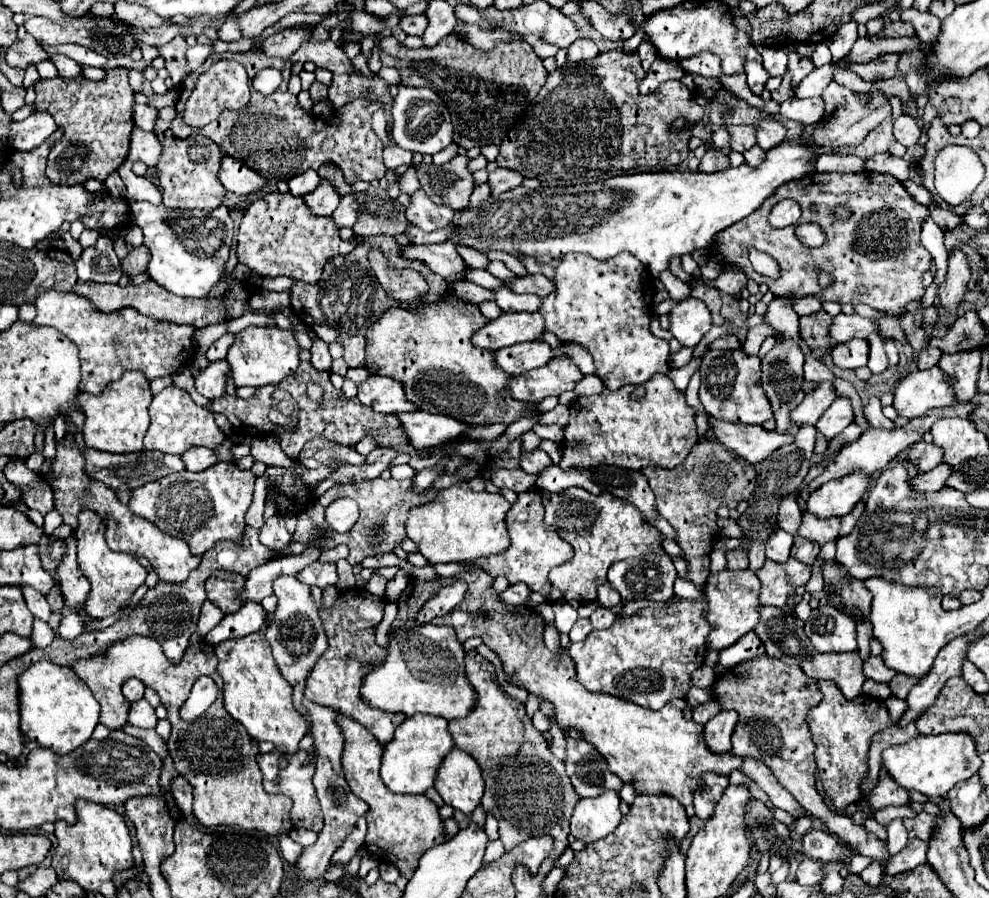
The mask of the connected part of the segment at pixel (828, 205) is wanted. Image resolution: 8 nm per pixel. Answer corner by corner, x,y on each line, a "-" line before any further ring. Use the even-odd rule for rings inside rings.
868,172
868,188
850,192
850,194
832,194
826,192
820,184
820,174
808,174
800,180
792,180
776,190
770,198
762,202
762,206
752,212
748,218
728,226
720,238
716,238
716,246
722,250
722,260
726,266
740,266
748,278
758,284
768,284
770,292
784,298
802,298
802,296
820,296
820,300
834,300
838,304
868,304
876,310
890,310
902,314
902,308
924,296
922,274
930,270
932,256
920,244
920,228
924,218
928,218
928,210
918,204
890,174
-
876,190
876,192
868,192
-
782,198
792,198
800,204
802,216
796,224
786,228
772,228
768,224
770,208
780,202
-
836,204
856,206
852,210
852,218
846,222
834,222
830,212
-
804,222
818,222
826,234
826,242
818,248
804,246
798,236
796,228
-
754,246
760,252
770,254
778,266
780,276
776,280
754,272
748,260
748,248
-
820,272
828,272
834,276
834,282
822,290
818,286

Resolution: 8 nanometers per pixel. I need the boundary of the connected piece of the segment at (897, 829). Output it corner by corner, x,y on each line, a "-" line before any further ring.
900,818
892,820
892,824
888,826
888,844
886,844
888,852
898,854
906,844
908,844
908,832
906,832
902,820

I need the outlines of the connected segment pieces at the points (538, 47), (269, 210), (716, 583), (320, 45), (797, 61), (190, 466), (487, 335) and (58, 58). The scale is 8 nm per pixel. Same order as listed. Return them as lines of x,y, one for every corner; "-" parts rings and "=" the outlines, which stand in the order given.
534,40
532,48
538,54
538,58
542,58
542,60
548,58
548,56
556,56
556,52
558,52
558,46
552,46
552,44
546,44
546,42
540,42
540,40
=
290,192
266,194
246,208
238,230
238,262
262,278
288,276
308,284
320,282
324,264
338,254
340,228
330,216
316,216
302,196
=
722,570
712,574
706,584
708,594
708,622
712,622
712,634
708,636
708,646
714,650
724,650
732,646
738,638
752,632
760,620
760,582
752,570
=
310,38
290,58
290,62
308,62
308,60
314,62
318,68
330,70
334,76
336,74
356,74
358,72
354,68
352,60
344,54
344,50
338,44
334,44
332,40
318,42
318,40
=
796,52
788,54
788,72
792,74
792,86
796,86
796,82
800,82
812,70
814,70
812,60
800,58
=
196,448
196,450
188,450
188,454
182,456
186,462
186,470
192,472
200,472
206,470
210,466
214,466
218,462
218,456
214,450
204,450
204,448
=
516,312
516,314
502,314
496,320
490,320
488,326
476,332
472,342
478,348
486,350
500,350
518,342
532,342
540,340
544,334
544,318
540,312
=
54,54
52,62
58,68
58,76
62,76
62,78
82,78
82,66
78,62
74,62
72,58
68,58
64,54

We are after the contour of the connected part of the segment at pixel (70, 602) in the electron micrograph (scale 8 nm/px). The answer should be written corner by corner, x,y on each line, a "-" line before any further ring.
70,536
64,540
64,544
66,544
66,554
62,556
60,566
56,568
56,578
58,578
58,584
62,588
66,606
72,608
76,604
86,602
90,582
82,574
82,570
78,568
78,562
76,562
76,538

